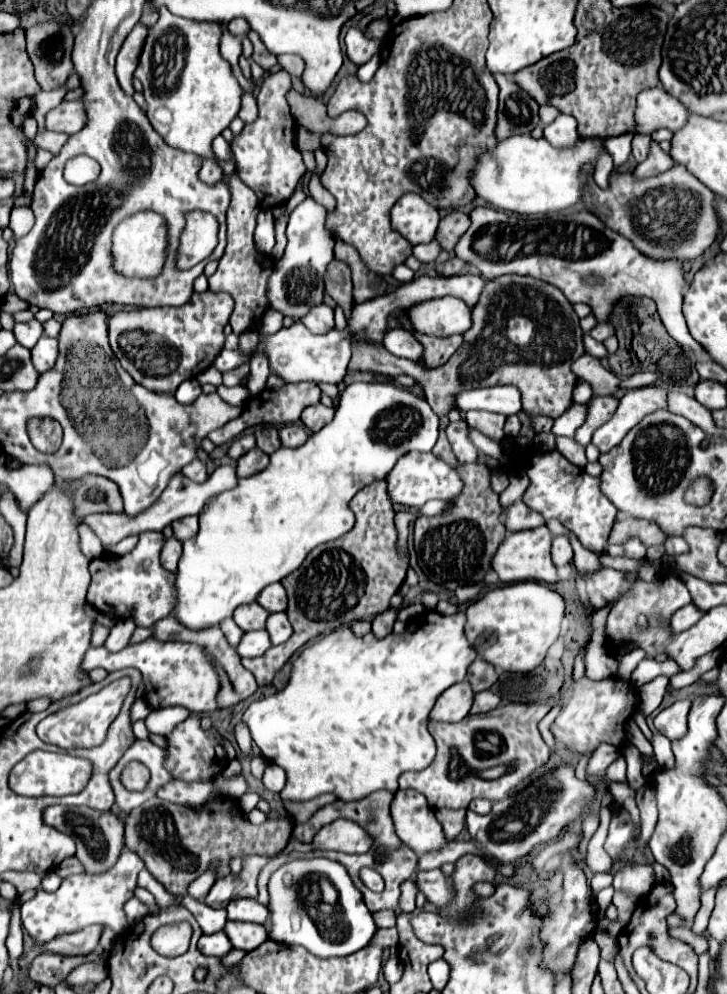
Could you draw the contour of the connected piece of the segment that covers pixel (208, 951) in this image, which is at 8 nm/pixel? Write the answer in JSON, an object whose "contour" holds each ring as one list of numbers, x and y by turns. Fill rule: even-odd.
{"contour":[[217,931,213,935,201,935,199,939,199,951,205,955,227,955,231,949,233,945,223,931]]}

